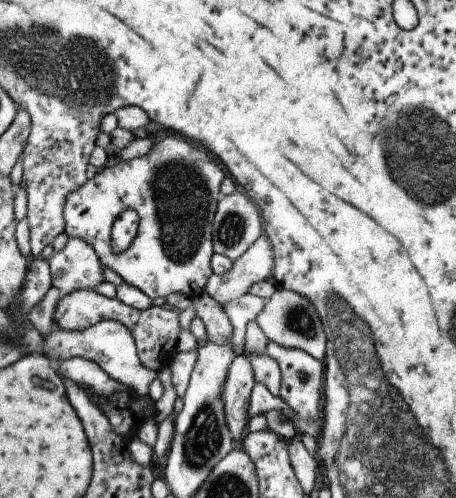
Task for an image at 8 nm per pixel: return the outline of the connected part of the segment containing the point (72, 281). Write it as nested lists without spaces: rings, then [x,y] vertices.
[[[69,238],[61,252],[49,258],[51,284],[67,296],[75,290],[95,290],[103,282],[103,266],[95,250],[81,238]]]

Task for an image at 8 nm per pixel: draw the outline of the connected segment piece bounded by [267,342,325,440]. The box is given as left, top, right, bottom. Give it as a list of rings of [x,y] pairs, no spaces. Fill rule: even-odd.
[[[275,342],[267,344],[267,354],[277,360],[279,370],[281,370],[281,390],[279,390],[279,398],[291,408],[291,412],[295,414],[291,426],[295,430],[295,434],[307,434],[313,436],[315,440],[319,440],[321,436],[321,418],[323,418],[323,386],[325,386],[325,364],[317,358],[313,358],[311,354],[307,354],[305,350],[297,350],[297,348],[281,348]]]

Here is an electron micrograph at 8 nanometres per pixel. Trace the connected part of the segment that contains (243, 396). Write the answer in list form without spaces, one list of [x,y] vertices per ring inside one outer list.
[[[235,358],[233,364],[227,368],[225,384],[221,390],[221,400],[223,400],[223,412],[225,412],[225,422],[229,426],[233,444],[239,446],[239,440],[243,440],[243,434],[247,432],[247,404],[249,404],[249,392],[255,384],[253,368],[249,360],[245,358]]]

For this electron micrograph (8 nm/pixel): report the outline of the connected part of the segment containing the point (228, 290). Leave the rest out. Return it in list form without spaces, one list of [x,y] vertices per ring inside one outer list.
[[[259,236],[237,260],[225,276],[209,276],[205,292],[219,304],[229,304],[247,294],[253,284],[271,280],[273,274],[273,248],[269,238]]]

